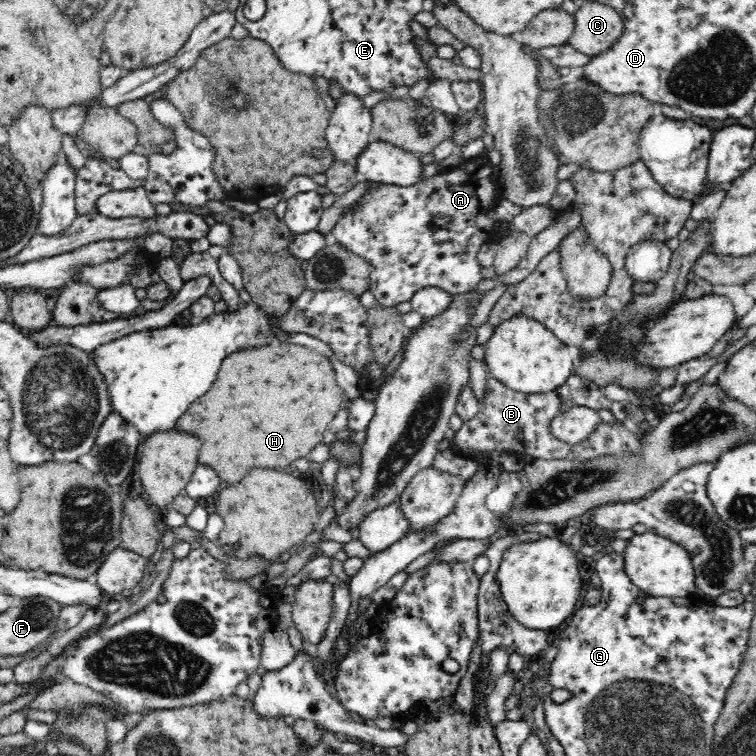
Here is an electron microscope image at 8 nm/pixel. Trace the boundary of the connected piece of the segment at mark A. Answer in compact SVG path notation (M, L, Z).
M486 155L480 157L471 157L465 160L458 167L448 170L443 174L439 174L430 178L425 178L422 182L418 182L414 186L394 186L379 183L368 183L366 186L370 186L367 191L365 198L361 199L354 206L353 211L346 211L341 214L340 218L334 224L330 232L331 241L335 241L342 246L345 246L348 250L354 254L361 256L366 259L371 266L371 284L369 285L369 291L375 296L375 304L380 306L393 307L401 302L406 302L409 298L417 292L418 289L424 289L428 287L436 287L452 295L456 293L463 293L465 290L473 289L477 282L481 280L480 269L482 266L476 259L476 254L480 250L480 246L486 240L487 234L494 234L494 226L496 221L491 217L491 209L497 206L497 203L502 198L500 190L500 178L499 178L499 167L494 167L490 164L489 158Z

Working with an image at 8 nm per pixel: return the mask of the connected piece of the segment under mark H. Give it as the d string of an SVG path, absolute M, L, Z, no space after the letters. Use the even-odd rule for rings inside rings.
M282 342L227 356L212 390L190 406L176 428L202 438L198 456L202 464L214 466L224 482L240 482L250 468L286 468L296 458L306 456L322 442L328 424L344 402L344 390L336 383L328 357L304 345Z

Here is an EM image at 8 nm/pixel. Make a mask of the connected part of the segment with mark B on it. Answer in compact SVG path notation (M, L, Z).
M487 374L487 385L490 391L481 404L481 410L470 421L463 421L462 427L455 433L455 443L460 450L473 452L473 457L482 461L479 454L484 451L510 453L519 459L566 459L571 454L571 446L558 441L550 435L548 422L560 414L562 402L571 400L570 388L566 383L545 393L526 394L509 389L508 386Z

